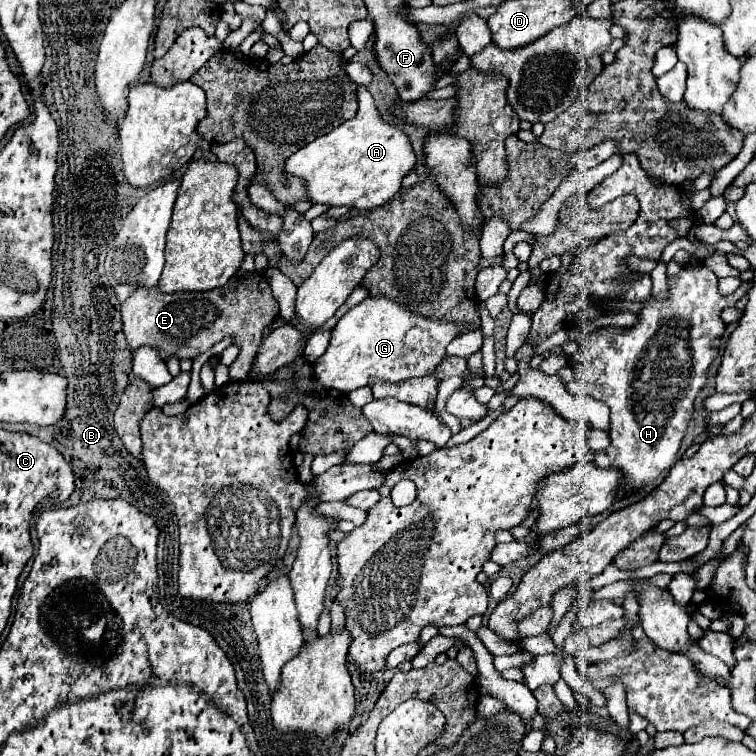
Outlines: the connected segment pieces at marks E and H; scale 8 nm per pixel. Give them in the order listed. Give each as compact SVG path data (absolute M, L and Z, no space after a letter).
M237 272L231 282L223 288L207 292L173 292L163 294L159 286L151 290L135 290L127 302L121 304L123 330L131 350L139 346L153 346L161 352L165 360L171 354L183 358L195 358L197 354L207 352L225 336L233 336L240 352L236 361L229 367L230 381L239 382L248 378L249 368L257 354L263 328L279 314L279 304L271 294L271 286L265 276Z
M699 264L697 268L681 268L675 278L667 278L667 284L669 294L665 302L657 300L655 296L645 300L643 308L639 310L639 320L631 328L607 326L597 330L587 340L579 342L579 350L573 355L577 374L580 374L580 386L585 387L593 398L607 404L610 410L611 446L595 454L595 464L601 468L613 466L623 470L627 484L623 492L651 484L657 474L675 464L685 428L693 414L695 398L705 386L707 370L721 346L726 327L720 317L721 312L729 306L735 306L735 302L751 288L751 284L741 282L731 296L721 296L717 292L717 276L705 264Z

